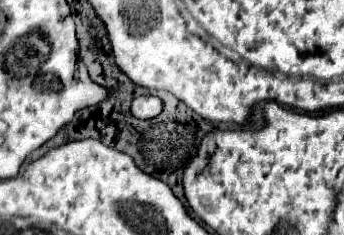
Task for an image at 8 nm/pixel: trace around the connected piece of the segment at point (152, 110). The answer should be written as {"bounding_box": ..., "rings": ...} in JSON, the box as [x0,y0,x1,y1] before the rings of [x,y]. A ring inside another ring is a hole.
{"bounding_box":[131,96,163,120],"rings":[[[137,96],[131,104],[131,112],[135,118],[149,120],[159,116],[163,110],[163,102],[157,96]]]}

